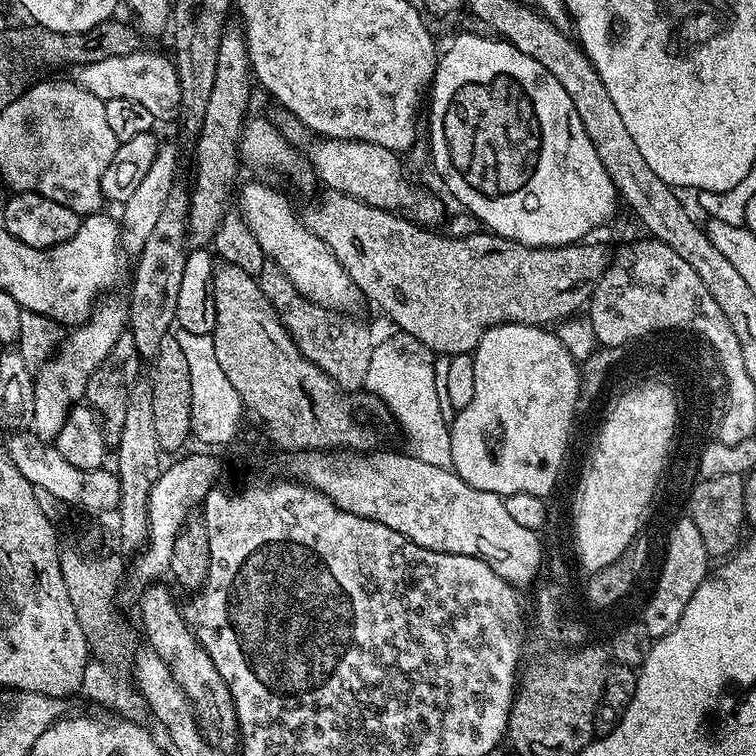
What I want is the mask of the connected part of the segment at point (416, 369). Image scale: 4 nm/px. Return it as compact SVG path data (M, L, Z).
M396 332L388 340L373 345L365 391L379 398L387 406L396 426L400 426L409 455L430 466L451 468L449 423L444 420L444 406L434 368L436 354L412 335Z

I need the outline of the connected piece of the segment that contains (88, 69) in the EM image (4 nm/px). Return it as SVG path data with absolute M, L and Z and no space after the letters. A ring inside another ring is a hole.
M141 50L134 54L122 54L122 58L102 58L102 62L82 64L75 69L74 80L100 100L126 98L130 102L138 102L138 106L154 114L157 122L171 121L179 110L176 65L168 56L159 56L156 52Z

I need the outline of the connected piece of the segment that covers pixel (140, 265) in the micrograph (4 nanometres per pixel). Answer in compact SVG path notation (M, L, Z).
M182 184L172 187L165 208L157 219L153 233L146 238L141 252L137 253L136 268L127 297L128 332L133 336L141 359L152 360L159 351L160 341L175 325L179 287L185 270L188 253L187 233L189 216L189 189Z

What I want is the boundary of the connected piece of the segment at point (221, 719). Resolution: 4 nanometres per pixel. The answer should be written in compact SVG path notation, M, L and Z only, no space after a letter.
M156 582L140 596L140 620L144 623L144 632L148 635L147 645L152 647L166 662L174 682L182 686L186 698L192 703L192 712L196 715L198 726L204 737L221 752L235 753L238 748L238 725L236 711L226 682L214 666L206 650L192 635L189 624L184 620L181 609L176 608L176 600L163 588L163 583Z

